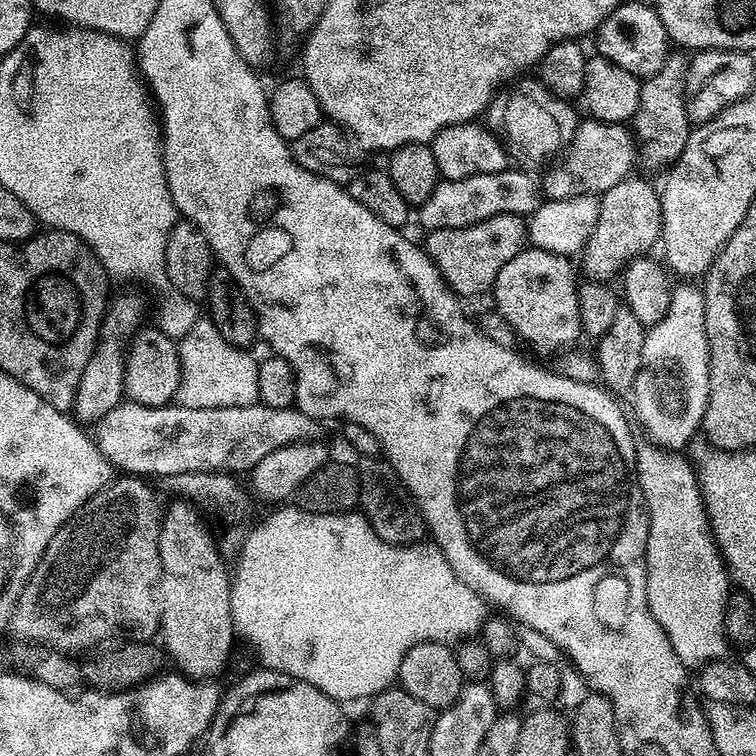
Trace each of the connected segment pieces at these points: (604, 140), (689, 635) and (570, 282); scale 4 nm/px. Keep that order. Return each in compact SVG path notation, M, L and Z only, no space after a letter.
M584 118L577 123L576 133L572 135L563 156L564 161L557 168L550 169L544 180L542 176L542 192L547 199L602 194L610 190L610 186L618 186L618 182L629 179L631 172L628 171L636 156L634 138L624 124L607 124Z
M635 414L628 416L628 424L632 427L632 437L636 447L636 473L638 474L638 486L644 495L644 504L648 507L648 541L646 542L646 598L654 618L666 630L666 638L670 638L670 646L674 646L674 654L685 666L699 662L707 662L725 655L726 637L724 634L724 611L730 591L730 577L727 568L724 567L724 559L720 557L720 550L716 546L716 541L712 539L712 527L708 524L708 515L704 509L704 496L700 492L700 483L696 481L696 469L692 467L692 461L683 451L670 448L661 448L659 444L653 444L640 427L640 420Z
M525 246L518 254L514 254L514 258L510 258L510 262L506 262L506 266L502 266L502 270L498 270L498 278L490 289L490 296L496 299L495 311L501 312L516 331L517 337L542 348L556 349L581 339L576 293L577 269L574 264L572 269L572 264L569 257Z

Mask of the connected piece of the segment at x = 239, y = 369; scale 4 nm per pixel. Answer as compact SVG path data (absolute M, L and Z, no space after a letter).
M198 318L194 326L178 341L180 349L180 390L178 403L187 408L225 408L226 406L246 406L259 401L258 360L251 356L248 348L231 344L218 334L218 326L210 318Z

